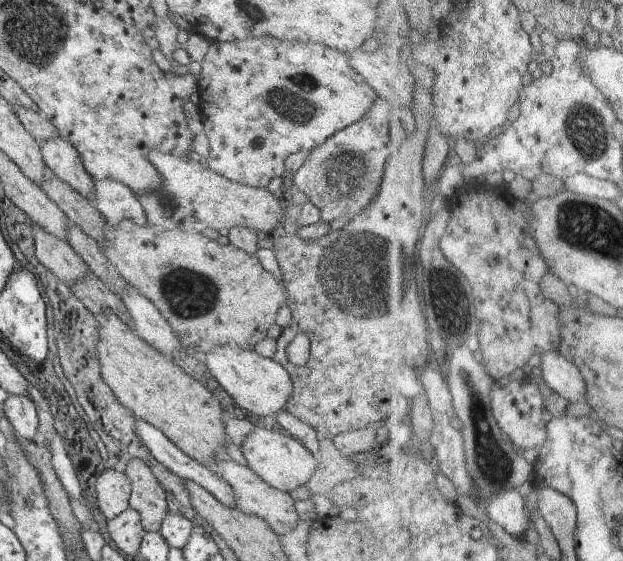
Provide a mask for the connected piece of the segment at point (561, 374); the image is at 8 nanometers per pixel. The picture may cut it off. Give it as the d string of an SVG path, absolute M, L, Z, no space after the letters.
M560 350L548 351L542 354L543 380L554 389L554 391L565 395L570 401L582 400L590 393L588 377L583 369L562 355Z

